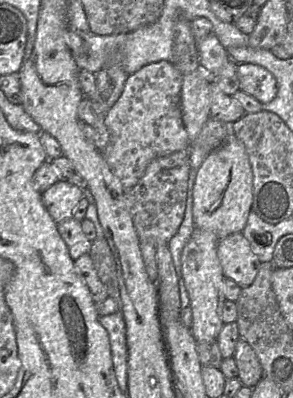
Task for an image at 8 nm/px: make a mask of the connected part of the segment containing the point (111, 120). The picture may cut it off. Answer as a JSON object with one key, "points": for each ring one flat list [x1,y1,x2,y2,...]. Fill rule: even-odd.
{"points":[[169,60,148,64,129,75,121,96,106,113,109,141,100,151,125,190,138,183,155,158,189,149,181,107,183,77]]}

